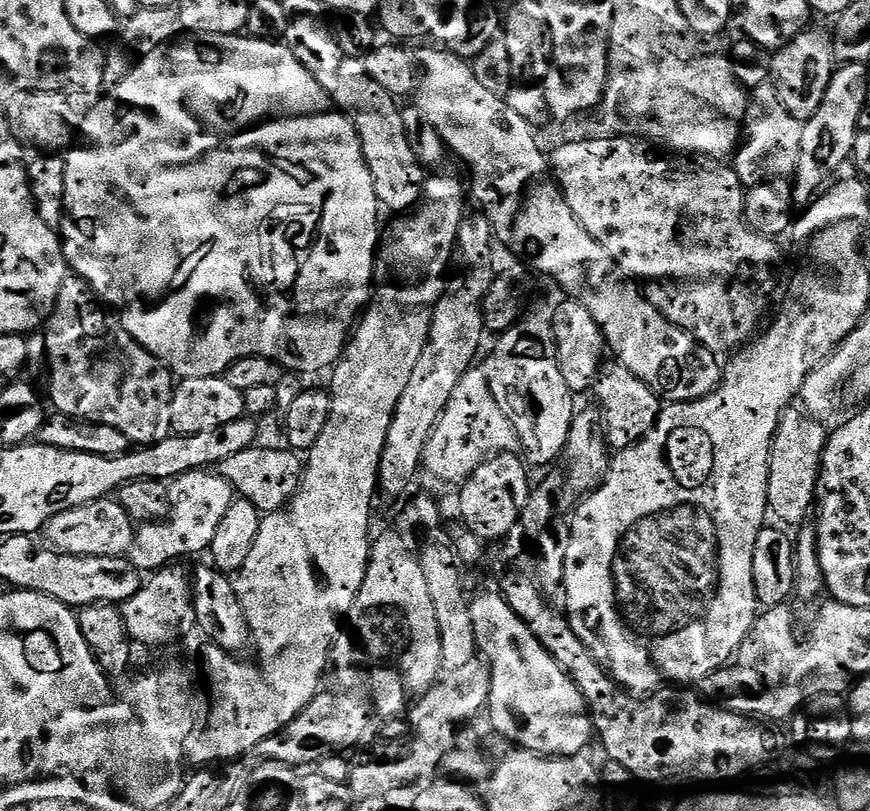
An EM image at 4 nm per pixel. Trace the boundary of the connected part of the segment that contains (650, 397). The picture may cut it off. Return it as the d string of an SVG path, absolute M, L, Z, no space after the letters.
M605 363L600 370L600 377L595 382L595 392L596 400L604 414L604 424L602 420L603 429L604 426L606 428L604 438L611 449L619 450L634 446L649 430L656 427L662 407L661 397L653 388L646 386L642 378L630 374L630 370L626 370L624 364Z

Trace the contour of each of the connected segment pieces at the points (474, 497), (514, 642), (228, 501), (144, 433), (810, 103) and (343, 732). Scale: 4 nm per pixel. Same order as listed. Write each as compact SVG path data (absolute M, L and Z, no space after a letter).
M515 451L500 452L489 457L467 480L459 485L460 516L469 532L484 542L499 542L514 530L526 502L532 496L533 481L528 481L529 465Z
M499 591L484 592L481 596L473 595L470 603L477 649L481 653L488 652L484 654L492 666L492 689L488 695L486 716L492 719L497 734L512 740L508 742L513 745L529 748L532 752L539 752L541 756L579 757L579 752L594 740L594 729L588 703L575 681L565 672L563 663L551 656L546 645L531 633L527 622L511 609Z
M199 468L182 474L171 481L168 489L172 511L164 520L144 522L137 527L132 549L127 554L128 559L141 573L151 574L166 564L183 561L183 556L207 553L214 542L218 525L222 522L226 510L230 510L233 499L232 484L215 471Z
M69 275L68 281L62 286L42 339L47 363L49 365L52 363L50 404L51 407L52 404L56 407L53 409L59 415L115 426L117 430L122 430L122 434L126 434L128 441L136 446L162 442L162 438L173 435L170 422L170 402L174 391L172 369L157 356L147 352L126 331L119 315L109 311L93 292L92 287L79 276Z
M808 27L785 48L775 49L771 57L771 83L776 85L778 98L782 98L782 106L786 106L788 116L796 122L809 120L814 110L822 106L822 98L826 98L826 90L830 86L830 78L834 71L836 51L832 45L833 33L823 32L816 27Z
M356 690L331 691L317 692L316 697L296 715L294 722L286 725L277 736L266 738L266 742L257 746L255 755L260 760L277 760L283 764L301 766L300 764L315 765L333 750L355 749L368 732L368 723L374 717L373 705Z

